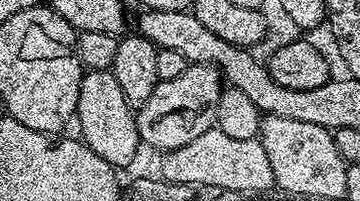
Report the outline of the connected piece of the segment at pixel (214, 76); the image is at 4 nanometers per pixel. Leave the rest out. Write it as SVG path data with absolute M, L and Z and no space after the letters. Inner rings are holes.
M191 63L179 77L158 81L155 93L151 93L145 104L135 111L142 144L146 148L154 147L157 153L164 153L195 141L199 133L214 130L214 108L222 90L222 76L210 63Z

